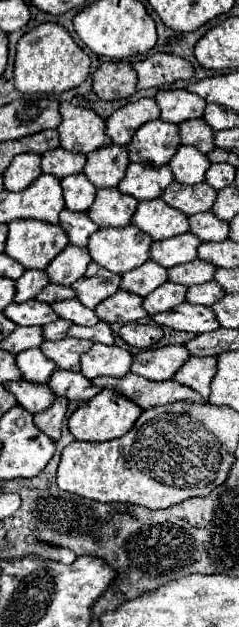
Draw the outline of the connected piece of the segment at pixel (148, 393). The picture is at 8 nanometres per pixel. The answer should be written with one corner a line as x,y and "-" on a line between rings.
128,372
122,378
106,378
106,376
94,378
92,384
98,388
114,388
122,396
126,396
128,400
136,402
142,410
148,410
148,408
158,406
158,404
178,402
178,400
204,402
204,398
198,396
198,392
194,392
192,388
182,386
174,380
152,382
152,380
146,380
146,378
132,374
132,372

